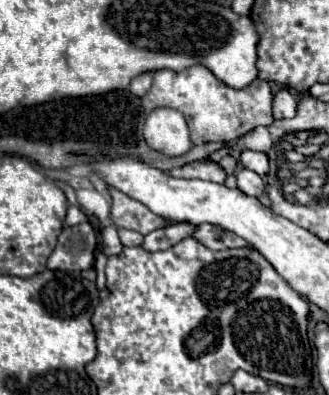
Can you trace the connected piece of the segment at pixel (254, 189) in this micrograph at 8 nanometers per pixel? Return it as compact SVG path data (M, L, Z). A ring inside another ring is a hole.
M241 168L241 170L237 170L237 188L241 192L245 192L247 196L259 196L265 190L265 182L253 170Z

